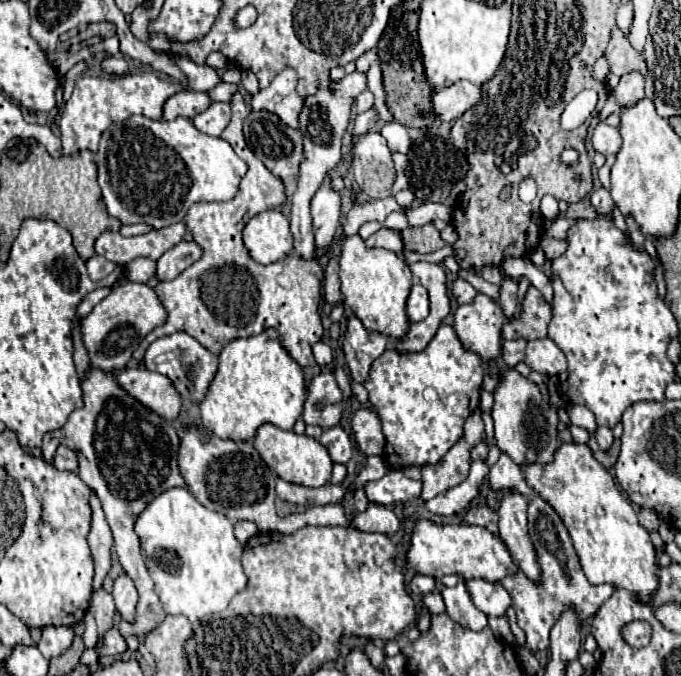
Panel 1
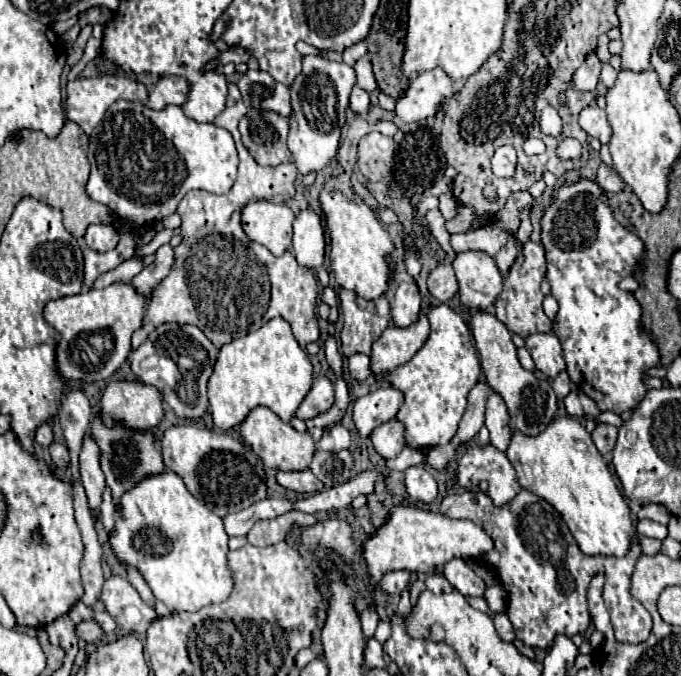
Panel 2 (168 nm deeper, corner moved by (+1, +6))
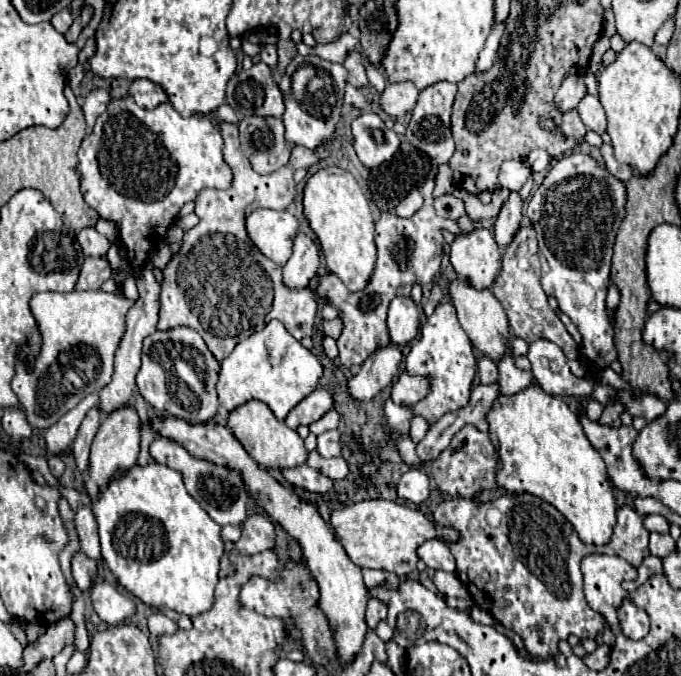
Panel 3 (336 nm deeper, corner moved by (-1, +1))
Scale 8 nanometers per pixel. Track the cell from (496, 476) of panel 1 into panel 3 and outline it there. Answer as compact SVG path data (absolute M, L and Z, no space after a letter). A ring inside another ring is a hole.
M507 349L507 353L501 357L497 367L499 367L499 385L501 385L499 393L517 393L519 389L525 389L533 381L531 371L521 371L515 367L515 357L511 349Z

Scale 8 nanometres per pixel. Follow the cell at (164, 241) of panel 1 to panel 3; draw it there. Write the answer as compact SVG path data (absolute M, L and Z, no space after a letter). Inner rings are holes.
M93 227L79 231L77 233L77 241L79 241L83 253L91 255L91 257L105 257L107 251L109 251L107 237L101 235L101 233L97 233Z

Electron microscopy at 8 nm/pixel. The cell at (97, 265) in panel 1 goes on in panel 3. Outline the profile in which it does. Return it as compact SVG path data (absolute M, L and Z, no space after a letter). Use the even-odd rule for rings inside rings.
M85 257L75 291L95 291L111 277L111 267L105 257Z

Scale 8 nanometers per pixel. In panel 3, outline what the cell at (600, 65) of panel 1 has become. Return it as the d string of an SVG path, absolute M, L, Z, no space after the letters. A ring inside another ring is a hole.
M567 77L563 81L563 85L559 87L559 91L555 93L555 107L561 113L567 113L571 109L577 107L577 103L583 99L583 93L587 93L587 87L583 83L583 77Z

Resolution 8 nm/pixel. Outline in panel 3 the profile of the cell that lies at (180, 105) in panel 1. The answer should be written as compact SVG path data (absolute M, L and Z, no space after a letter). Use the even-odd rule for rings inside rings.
M133 79L129 85L129 93L133 101L145 109L153 109L155 105L161 105L167 101L167 95L163 93L163 89L159 89L159 85L147 79Z

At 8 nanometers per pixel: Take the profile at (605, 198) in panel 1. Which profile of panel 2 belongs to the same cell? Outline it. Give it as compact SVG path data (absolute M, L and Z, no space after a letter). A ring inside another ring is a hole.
M605 164L599 166L597 172L597 184L605 190L605 192L621 192L625 188L625 182L617 176L617 172L609 170Z

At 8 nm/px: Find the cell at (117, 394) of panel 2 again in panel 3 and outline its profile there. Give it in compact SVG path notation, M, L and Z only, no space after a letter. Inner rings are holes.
M131 405L117 409L115 413L107 415L107 419L101 419L101 427L93 439L91 455L89 455L89 469L87 469L87 481L83 481L83 491L89 497L99 495L99 491L109 483L109 479L125 467L131 467L137 463L139 455L139 435L141 435L141 421L139 415Z

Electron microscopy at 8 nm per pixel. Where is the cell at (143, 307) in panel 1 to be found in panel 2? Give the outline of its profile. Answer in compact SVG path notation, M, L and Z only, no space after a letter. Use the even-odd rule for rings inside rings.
M115 282L103 290L83 290L77 296L51 300L45 306L45 320L61 334L57 346L59 374L69 382L97 382L113 376L131 352L131 334L143 326L145 306L145 296L127 282Z

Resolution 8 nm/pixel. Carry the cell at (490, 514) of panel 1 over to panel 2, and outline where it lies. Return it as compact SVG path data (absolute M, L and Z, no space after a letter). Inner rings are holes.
M521 490L517 498L505 508L493 506L485 492L449 494L441 502L441 514L449 518L471 520L493 536L495 548L483 560L495 568L495 574L507 594L507 616L515 628L517 638L531 646L547 650L553 644L555 634L575 636L585 634L589 628L587 588L593 576L603 574L603 600L611 614L611 624L619 642L641 644L651 634L651 614L629 596L629 580L637 556L641 556L639 542L623 558L609 556L585 556L561 514L543 498L529 490Z

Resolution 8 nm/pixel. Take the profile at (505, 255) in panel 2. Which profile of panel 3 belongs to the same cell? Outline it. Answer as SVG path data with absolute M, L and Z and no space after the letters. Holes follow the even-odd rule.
M511 191L495 219L495 239L501 249L507 247L507 241L511 241L511 237L515 235L515 229L519 229L521 225L521 217L523 217L521 207L523 207L523 201L519 193Z

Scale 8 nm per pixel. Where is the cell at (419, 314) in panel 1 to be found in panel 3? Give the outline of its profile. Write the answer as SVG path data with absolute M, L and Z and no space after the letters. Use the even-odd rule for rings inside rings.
M395 297L389 305L387 329L393 345L407 345L419 331L419 307L411 297Z

